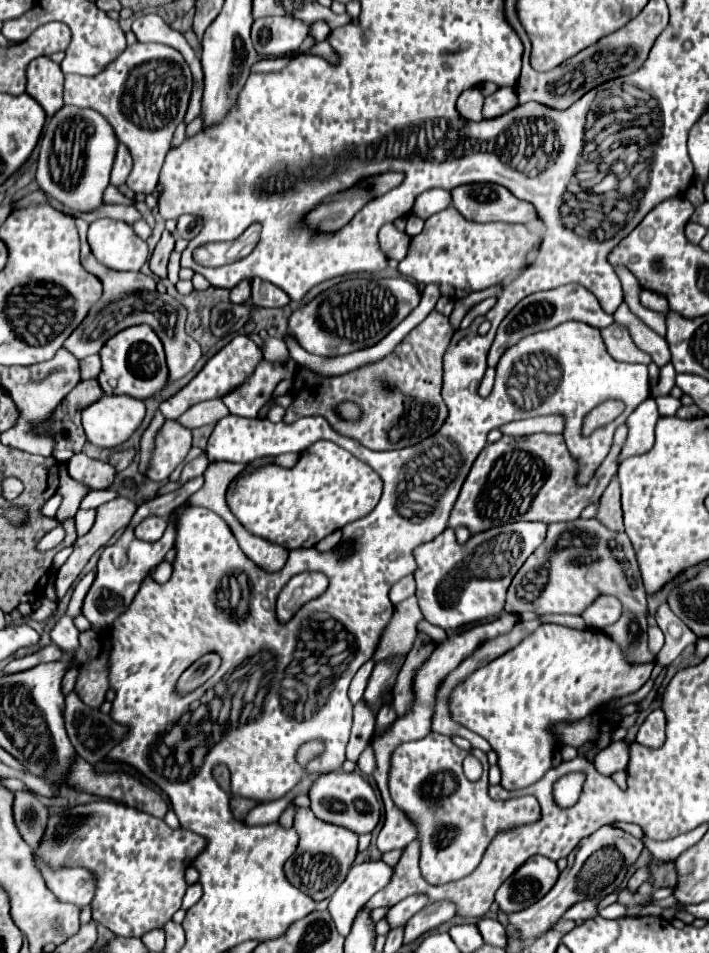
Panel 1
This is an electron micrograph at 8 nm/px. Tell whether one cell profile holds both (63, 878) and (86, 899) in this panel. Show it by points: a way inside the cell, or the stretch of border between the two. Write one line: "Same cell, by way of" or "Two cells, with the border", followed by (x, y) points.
Same cell, by way of (70, 894)

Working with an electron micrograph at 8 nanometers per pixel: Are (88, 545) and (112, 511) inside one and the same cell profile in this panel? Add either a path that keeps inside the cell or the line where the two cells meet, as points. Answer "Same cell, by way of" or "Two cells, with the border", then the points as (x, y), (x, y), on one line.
Same cell, by way of (100, 528)

